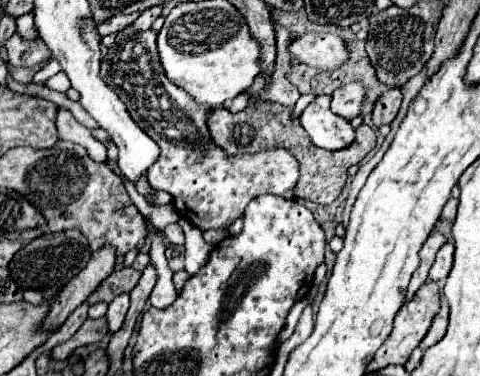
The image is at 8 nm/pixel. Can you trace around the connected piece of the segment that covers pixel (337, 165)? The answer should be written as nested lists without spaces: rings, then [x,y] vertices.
[[[256,102],[248,104],[246,110],[238,114],[230,114],[226,108],[218,108],[210,112],[208,128],[212,134],[212,140],[226,150],[228,154],[242,154],[242,152],[260,152],[260,150],[274,150],[274,148],[286,148],[292,152],[292,156],[300,164],[300,180],[296,184],[296,198],[310,200],[316,204],[332,204],[348,178],[348,168],[354,164],[360,164],[364,156],[376,146],[376,134],[370,126],[362,124],[362,148],[354,150],[354,146],[338,152],[326,152],[314,146],[306,134],[306,130],[300,126],[298,120],[292,120],[292,108],[274,104],[274,102]]]

